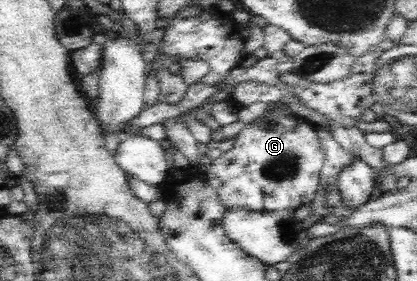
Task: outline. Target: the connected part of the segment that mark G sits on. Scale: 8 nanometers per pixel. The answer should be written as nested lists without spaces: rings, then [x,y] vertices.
[[[269,104],[253,124],[243,127],[233,138],[233,147],[223,152],[205,170],[206,182],[218,191],[226,210],[286,212],[287,209],[296,210],[315,198],[315,192],[320,185],[320,172],[326,161],[325,149],[321,146],[318,131],[315,125],[289,110],[277,114],[272,110],[273,105]]]

